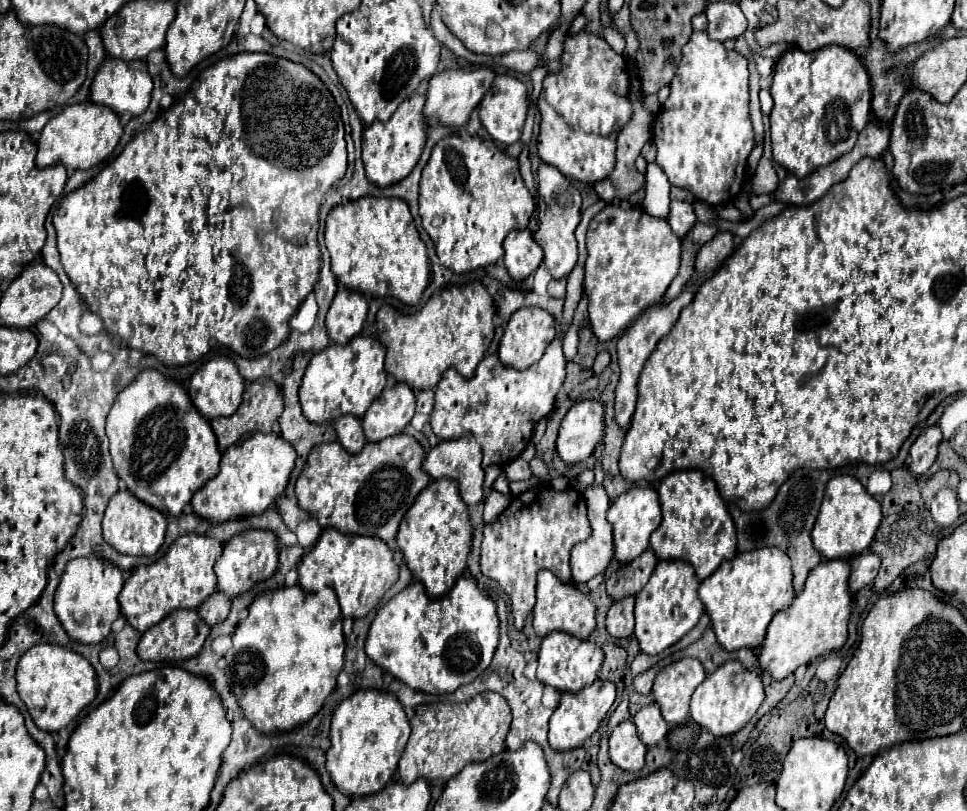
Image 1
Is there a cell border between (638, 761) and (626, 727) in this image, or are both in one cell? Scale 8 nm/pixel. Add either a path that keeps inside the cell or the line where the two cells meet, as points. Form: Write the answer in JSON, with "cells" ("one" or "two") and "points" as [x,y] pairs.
{"cells":"one","points":[[632,755]]}

